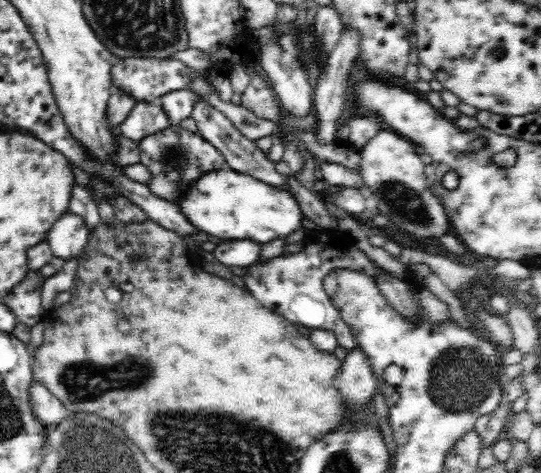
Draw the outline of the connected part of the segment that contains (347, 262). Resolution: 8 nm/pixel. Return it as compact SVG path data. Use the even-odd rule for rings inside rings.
M313 237L309 245L299 253L289 253L289 255L283 253L263 263L249 265L243 275L243 285L255 299L259 299L259 303L269 307L273 313L285 317L295 325L301 323L309 329L333 331L339 345L351 351L357 345L357 339L351 333L349 325L339 315L339 309L335 309L333 301L329 299L323 287L323 279L335 269L353 269L371 277L375 277L377 273L383 273L383 269L379 269L373 261L369 261L357 247L353 249L341 247L335 237Z

